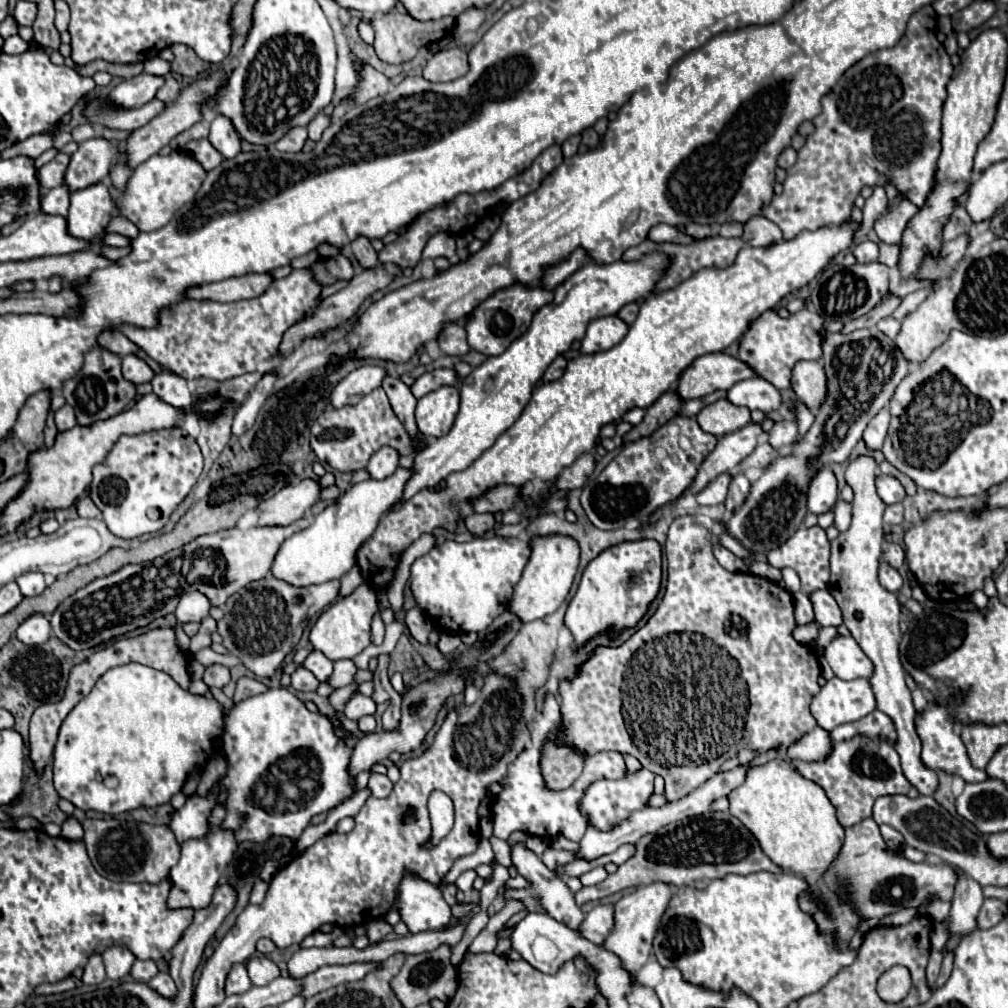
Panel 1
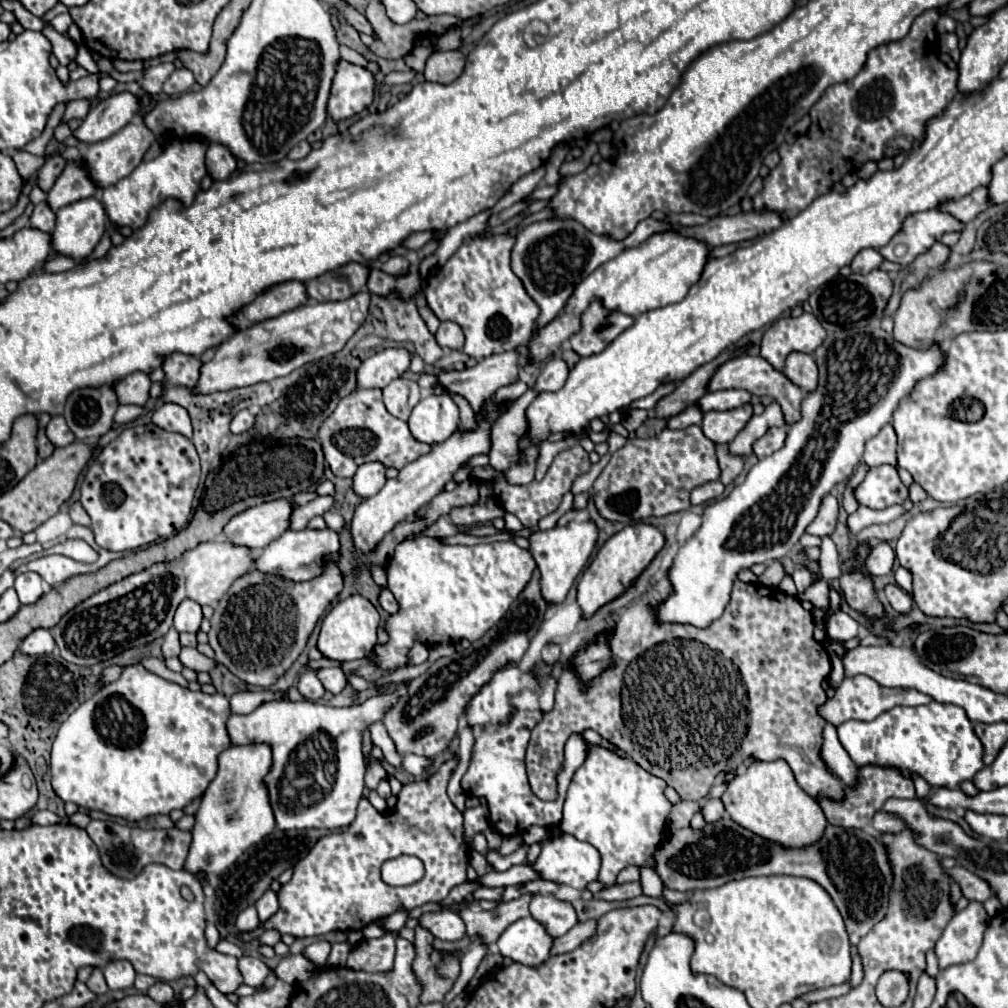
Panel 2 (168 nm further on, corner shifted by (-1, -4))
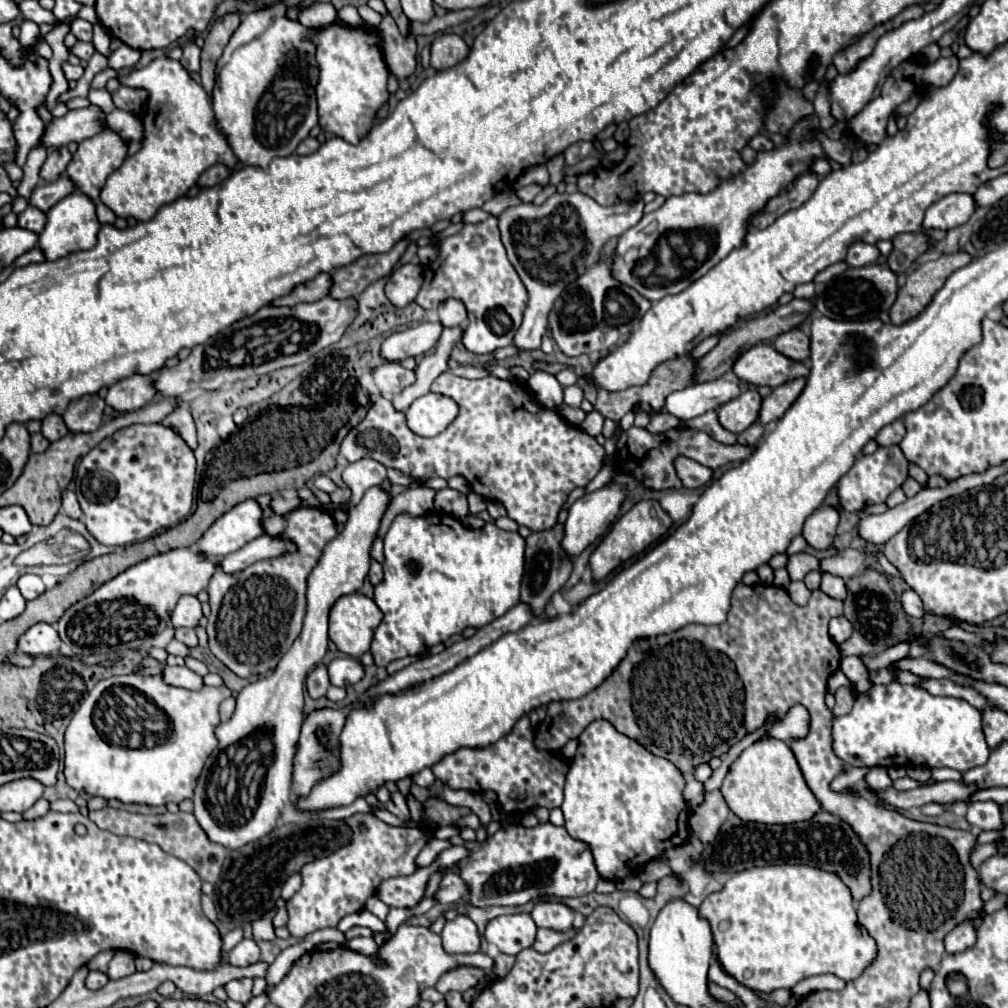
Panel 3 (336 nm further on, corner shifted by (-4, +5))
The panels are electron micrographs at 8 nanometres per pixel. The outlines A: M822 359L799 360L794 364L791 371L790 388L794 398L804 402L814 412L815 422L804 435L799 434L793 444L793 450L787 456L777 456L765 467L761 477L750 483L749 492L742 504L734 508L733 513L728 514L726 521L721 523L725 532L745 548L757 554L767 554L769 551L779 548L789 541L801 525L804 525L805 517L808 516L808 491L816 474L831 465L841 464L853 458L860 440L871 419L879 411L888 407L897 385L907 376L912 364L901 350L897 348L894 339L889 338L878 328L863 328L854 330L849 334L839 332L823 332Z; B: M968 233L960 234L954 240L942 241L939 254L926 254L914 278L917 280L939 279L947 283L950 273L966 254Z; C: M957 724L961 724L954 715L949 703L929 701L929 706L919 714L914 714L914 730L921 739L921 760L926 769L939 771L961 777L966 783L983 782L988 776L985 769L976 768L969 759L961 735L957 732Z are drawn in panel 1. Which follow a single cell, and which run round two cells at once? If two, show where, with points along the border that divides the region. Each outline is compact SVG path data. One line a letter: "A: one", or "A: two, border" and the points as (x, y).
A: two, border (822, 359), (822, 368), (825, 375), (825, 395), (820, 405), (813, 411)
B: one
C: one

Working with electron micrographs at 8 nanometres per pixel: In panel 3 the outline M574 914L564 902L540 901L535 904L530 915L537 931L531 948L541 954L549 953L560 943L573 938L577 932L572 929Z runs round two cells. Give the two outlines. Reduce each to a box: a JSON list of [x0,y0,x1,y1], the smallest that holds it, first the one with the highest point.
[[531,901,574,932],[531,928,577,953]]

